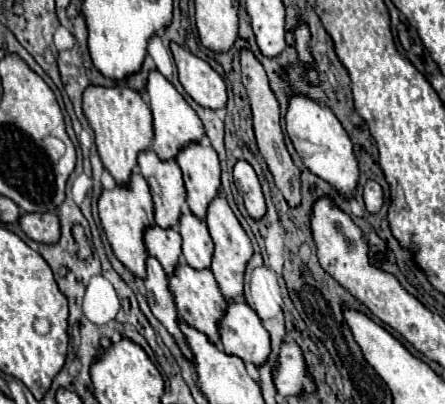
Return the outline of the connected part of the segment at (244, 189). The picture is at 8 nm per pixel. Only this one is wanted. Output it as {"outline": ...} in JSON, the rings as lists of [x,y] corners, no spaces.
{"outline":[[[237,160],[233,168],[233,178],[239,194],[245,200],[245,208],[251,218],[263,218],[265,216],[265,200],[261,192],[261,184],[257,180],[257,174],[253,166],[247,160]]]}

